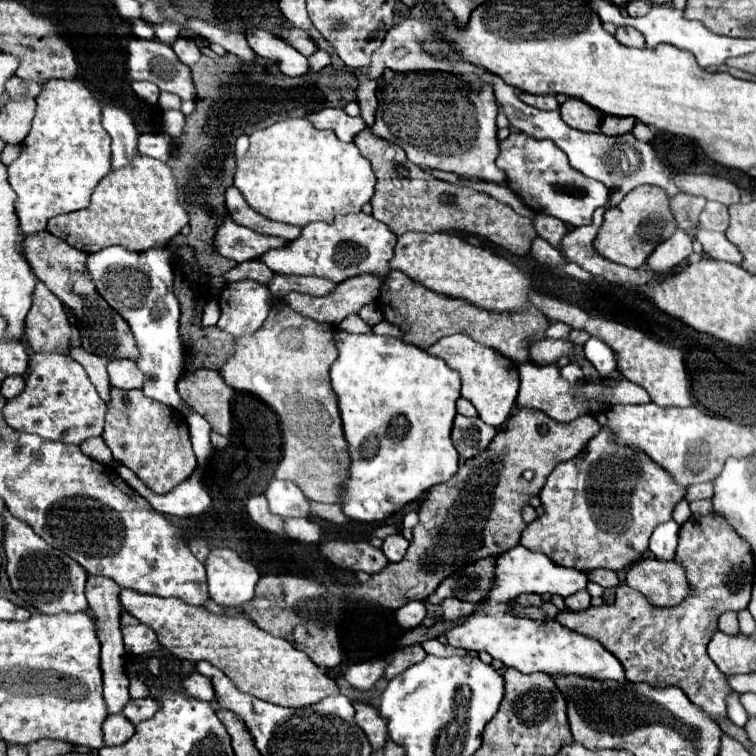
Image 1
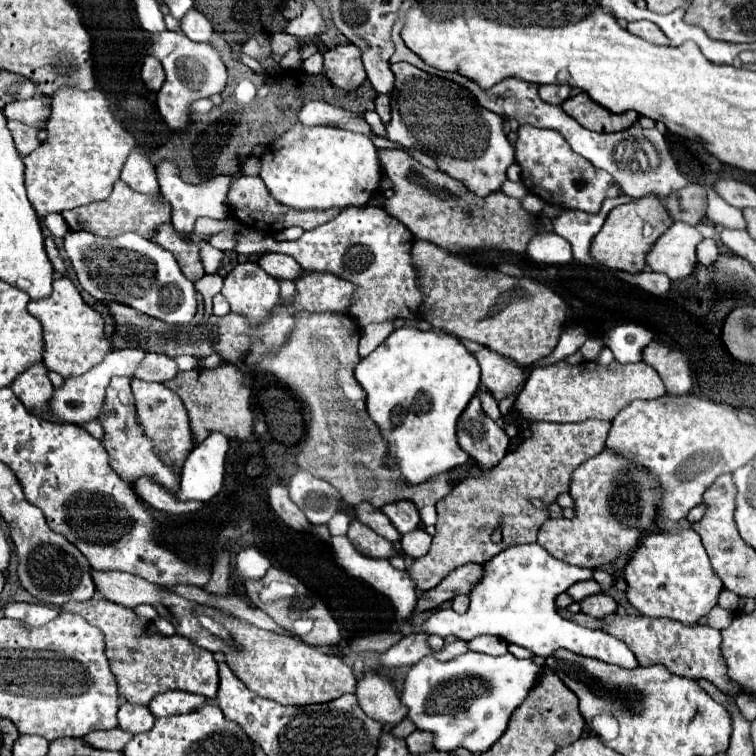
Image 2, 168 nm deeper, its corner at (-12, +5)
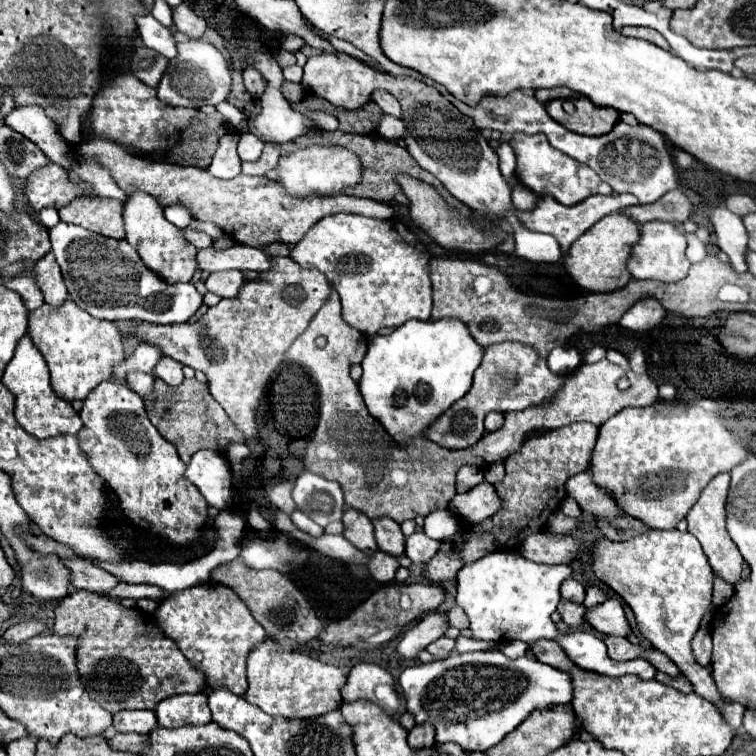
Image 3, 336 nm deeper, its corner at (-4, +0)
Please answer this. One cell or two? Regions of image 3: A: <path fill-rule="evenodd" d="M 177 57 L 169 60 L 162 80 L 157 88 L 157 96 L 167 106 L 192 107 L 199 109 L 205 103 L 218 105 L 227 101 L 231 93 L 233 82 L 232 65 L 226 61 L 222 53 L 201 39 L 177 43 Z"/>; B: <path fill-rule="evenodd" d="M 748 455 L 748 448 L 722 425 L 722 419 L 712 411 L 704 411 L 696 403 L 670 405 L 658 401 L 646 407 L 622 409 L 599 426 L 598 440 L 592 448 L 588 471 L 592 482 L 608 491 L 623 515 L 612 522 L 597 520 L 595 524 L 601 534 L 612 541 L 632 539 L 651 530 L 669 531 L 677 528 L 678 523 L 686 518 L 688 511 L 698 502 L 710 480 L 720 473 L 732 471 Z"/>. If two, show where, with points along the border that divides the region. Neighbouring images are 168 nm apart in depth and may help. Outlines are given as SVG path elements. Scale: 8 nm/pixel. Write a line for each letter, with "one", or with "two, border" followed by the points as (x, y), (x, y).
A: one
B: two, border (623, 514), (628, 514), (643, 521), (651, 529)

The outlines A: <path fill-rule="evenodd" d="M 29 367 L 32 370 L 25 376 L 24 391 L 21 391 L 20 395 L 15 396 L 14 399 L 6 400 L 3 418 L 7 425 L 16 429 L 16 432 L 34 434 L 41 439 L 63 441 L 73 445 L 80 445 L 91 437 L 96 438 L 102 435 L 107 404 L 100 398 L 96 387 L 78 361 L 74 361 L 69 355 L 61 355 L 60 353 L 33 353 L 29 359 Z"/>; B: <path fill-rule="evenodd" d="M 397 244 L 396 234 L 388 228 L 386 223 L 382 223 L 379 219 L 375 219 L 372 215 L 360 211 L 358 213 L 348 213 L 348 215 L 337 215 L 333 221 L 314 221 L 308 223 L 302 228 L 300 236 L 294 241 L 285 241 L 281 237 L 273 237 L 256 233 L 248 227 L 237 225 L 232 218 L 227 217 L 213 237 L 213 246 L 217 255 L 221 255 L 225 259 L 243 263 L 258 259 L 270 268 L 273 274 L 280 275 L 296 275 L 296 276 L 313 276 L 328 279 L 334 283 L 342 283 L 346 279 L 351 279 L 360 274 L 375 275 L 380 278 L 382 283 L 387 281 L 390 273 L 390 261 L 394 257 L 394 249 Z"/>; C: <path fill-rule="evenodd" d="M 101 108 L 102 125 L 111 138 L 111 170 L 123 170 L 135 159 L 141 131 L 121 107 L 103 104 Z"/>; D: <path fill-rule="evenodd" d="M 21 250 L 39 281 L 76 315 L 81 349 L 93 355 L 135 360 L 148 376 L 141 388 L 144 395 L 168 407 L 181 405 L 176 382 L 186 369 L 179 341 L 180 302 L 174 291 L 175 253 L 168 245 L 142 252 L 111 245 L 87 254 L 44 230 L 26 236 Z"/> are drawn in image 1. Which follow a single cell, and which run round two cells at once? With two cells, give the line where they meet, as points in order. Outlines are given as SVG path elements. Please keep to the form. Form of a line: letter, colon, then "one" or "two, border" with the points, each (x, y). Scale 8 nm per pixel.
A: one
B: two, border (289, 242), (277, 248), (266, 250), (257, 258)
C: one
D: two, border (87, 254), (84, 269), (93, 287), (127, 323), (135, 338), (139, 351), (135, 360)

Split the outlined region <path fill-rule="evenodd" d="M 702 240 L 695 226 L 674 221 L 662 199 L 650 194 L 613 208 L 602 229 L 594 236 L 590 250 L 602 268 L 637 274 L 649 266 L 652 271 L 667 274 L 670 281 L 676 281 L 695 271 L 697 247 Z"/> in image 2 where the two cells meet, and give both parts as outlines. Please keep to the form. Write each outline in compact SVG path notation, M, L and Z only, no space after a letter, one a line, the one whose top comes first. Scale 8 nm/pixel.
M656 194L631 199L628 204L616 206L609 212L602 229L594 236L590 247L591 255L602 268L608 267L637 274L646 268L646 255L652 250L656 239L660 238L673 223L674 219L670 217L662 199L657 198Z
M674 221L648 251L647 266L654 272L667 274L670 281L687 277L698 265L697 247L702 240L695 226Z

